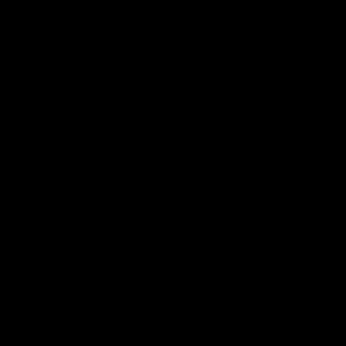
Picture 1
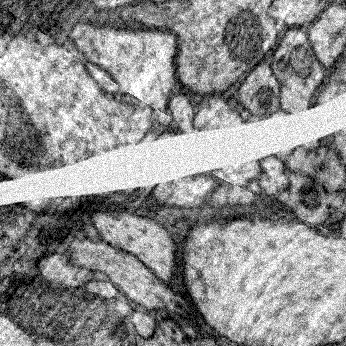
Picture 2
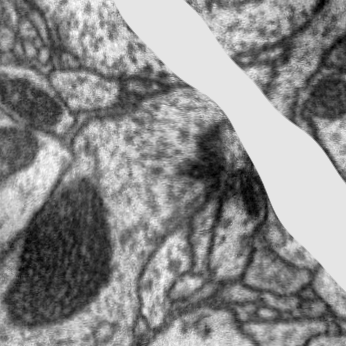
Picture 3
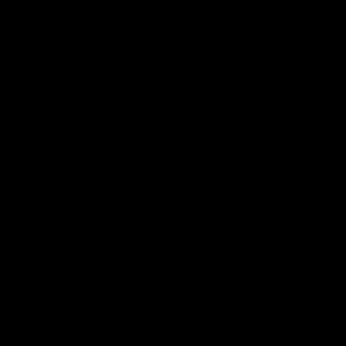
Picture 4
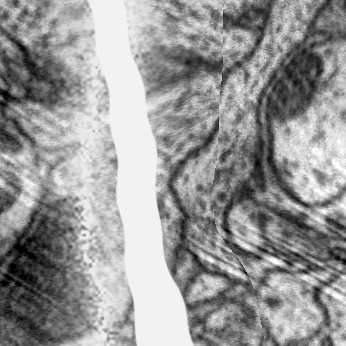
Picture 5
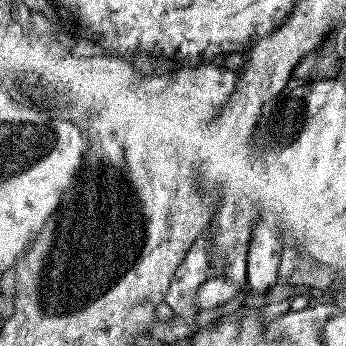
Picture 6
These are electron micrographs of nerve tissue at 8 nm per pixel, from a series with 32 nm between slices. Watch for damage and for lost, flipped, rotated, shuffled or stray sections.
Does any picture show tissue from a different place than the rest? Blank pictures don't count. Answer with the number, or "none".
2

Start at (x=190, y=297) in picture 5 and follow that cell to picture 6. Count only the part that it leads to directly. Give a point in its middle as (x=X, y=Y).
(x=216, y=292)

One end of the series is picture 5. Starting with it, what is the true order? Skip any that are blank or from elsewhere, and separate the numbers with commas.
5, 6, 3

